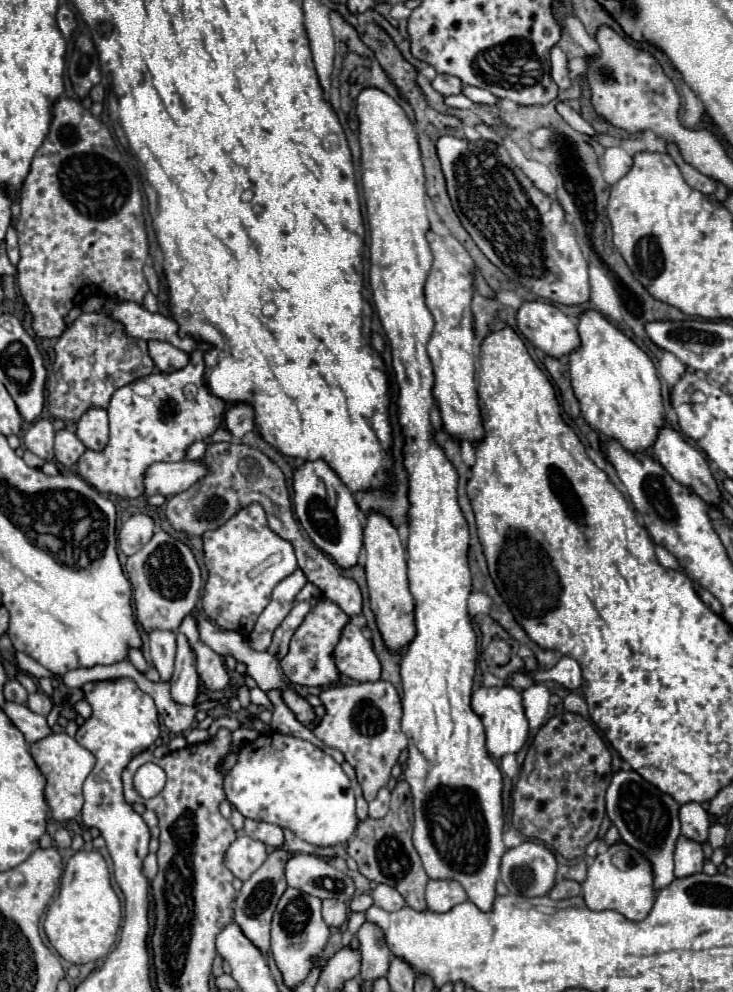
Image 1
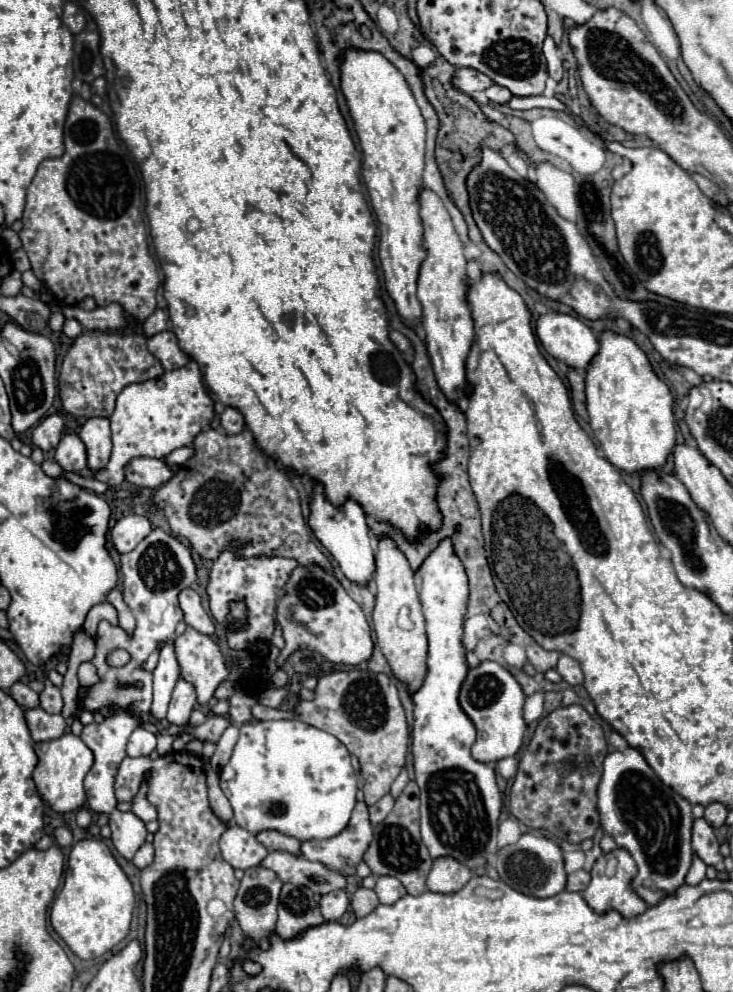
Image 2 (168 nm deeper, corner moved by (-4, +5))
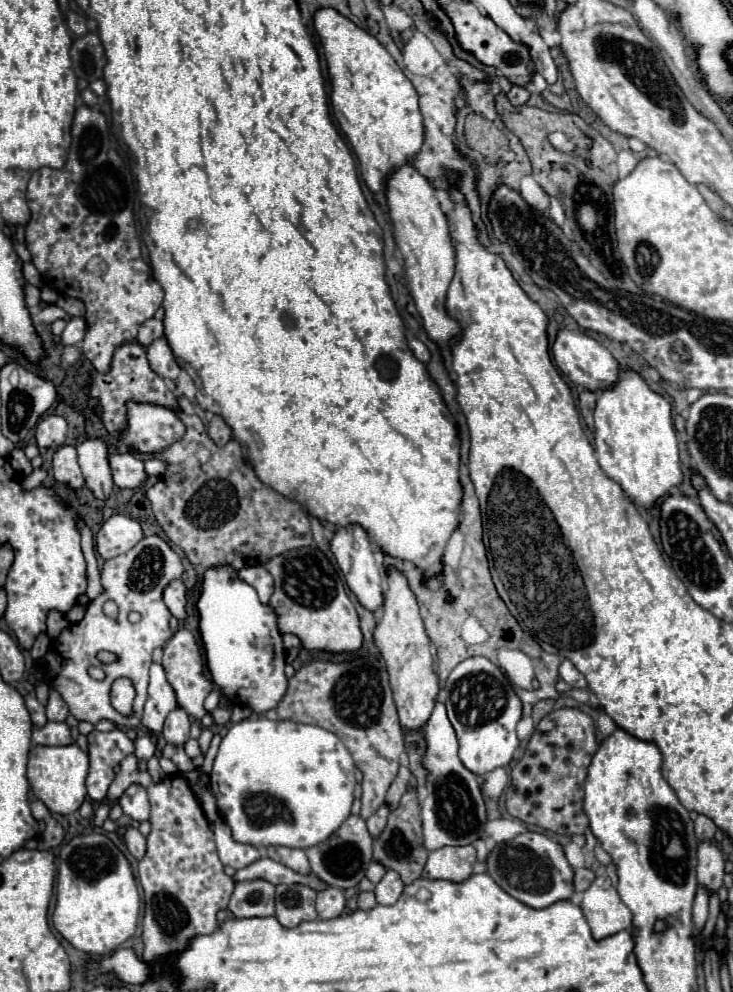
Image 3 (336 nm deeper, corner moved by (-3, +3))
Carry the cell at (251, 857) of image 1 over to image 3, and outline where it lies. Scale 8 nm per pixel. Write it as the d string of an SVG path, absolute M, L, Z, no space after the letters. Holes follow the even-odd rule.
M217 819L213 833L215 833L215 843L217 843L219 859L221 859L223 865L231 865L233 869L241 869L241 867L251 865L253 861L257 861L261 857L257 847L233 841L231 829L229 829L229 825L225 825L225 821Z

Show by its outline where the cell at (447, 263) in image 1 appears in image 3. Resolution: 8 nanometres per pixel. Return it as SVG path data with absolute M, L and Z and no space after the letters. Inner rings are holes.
M405 163L387 177L385 197L395 231L395 243L403 255L405 277L409 281L417 311L423 317L423 325L433 341L439 345L449 345L451 337L459 337L459 325L445 313L445 295L449 281L453 279L455 253L449 225L435 197L435 189L411 163Z

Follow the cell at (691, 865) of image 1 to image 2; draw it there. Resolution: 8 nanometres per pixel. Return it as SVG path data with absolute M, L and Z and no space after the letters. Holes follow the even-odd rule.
M692 855L692 865L688 869L686 883L694 885L694 883L700 883L704 877L706 877L706 863L698 855Z

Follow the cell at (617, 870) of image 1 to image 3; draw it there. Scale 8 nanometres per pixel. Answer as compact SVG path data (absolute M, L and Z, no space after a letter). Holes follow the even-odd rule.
M613 863L607 865L583 893L581 909L595 941L611 937L633 925L633 915L617 893L617 871Z

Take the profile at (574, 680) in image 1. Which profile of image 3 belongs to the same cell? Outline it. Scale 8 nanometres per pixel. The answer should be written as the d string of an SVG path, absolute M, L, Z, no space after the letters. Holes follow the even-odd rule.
M563 661L561 663L561 667L559 667L559 675L561 675L561 679L565 679L571 687L577 687L577 689L585 689L587 687L587 681L585 681L585 677L575 669L575 665L571 663L571 661Z

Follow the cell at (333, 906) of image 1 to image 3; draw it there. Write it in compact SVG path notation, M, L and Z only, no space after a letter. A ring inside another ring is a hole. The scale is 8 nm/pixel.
M325 887L323 891L317 893L317 913L319 919L333 919L339 917L345 909L345 897L341 889L333 889L333 887Z

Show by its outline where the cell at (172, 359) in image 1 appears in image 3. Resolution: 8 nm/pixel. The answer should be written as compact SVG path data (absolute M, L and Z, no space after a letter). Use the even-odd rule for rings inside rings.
M163 337L153 341L147 347L147 359L149 359L151 369L163 379L177 379L181 373L181 367L177 365L177 361L169 349L167 339L163 339Z

